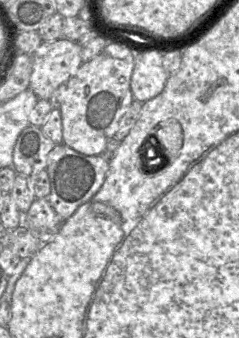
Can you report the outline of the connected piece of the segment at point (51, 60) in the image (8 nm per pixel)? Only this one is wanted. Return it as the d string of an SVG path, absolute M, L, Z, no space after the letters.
M61 37L55 41L43 41L38 49L32 54L33 69L30 78L29 89L35 93L39 99L49 100L52 93L77 72L83 63L81 58L81 48L77 41Z

